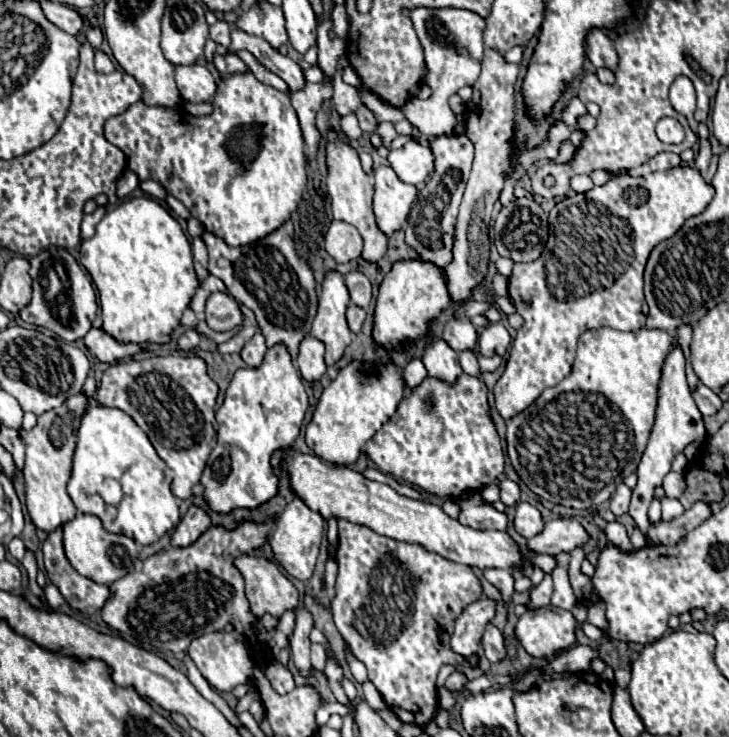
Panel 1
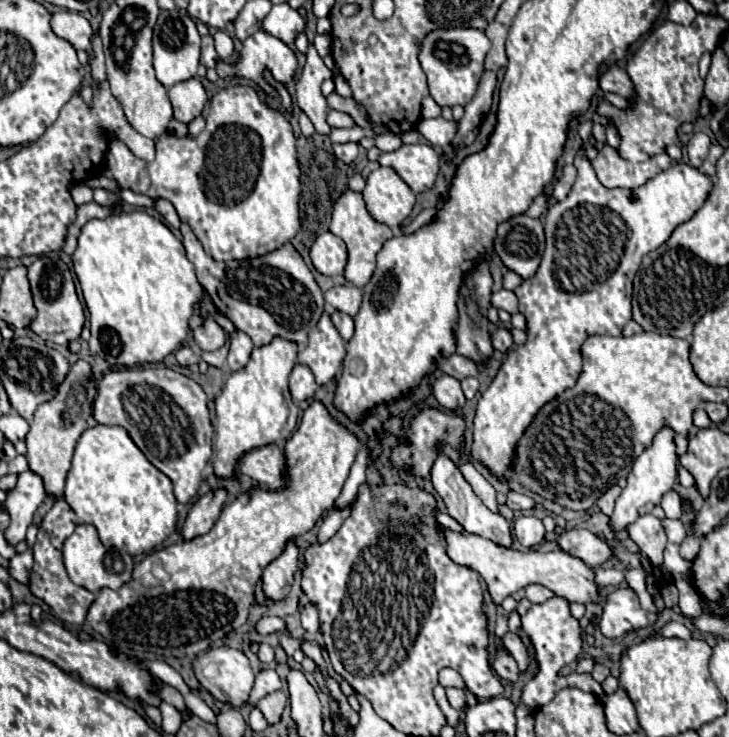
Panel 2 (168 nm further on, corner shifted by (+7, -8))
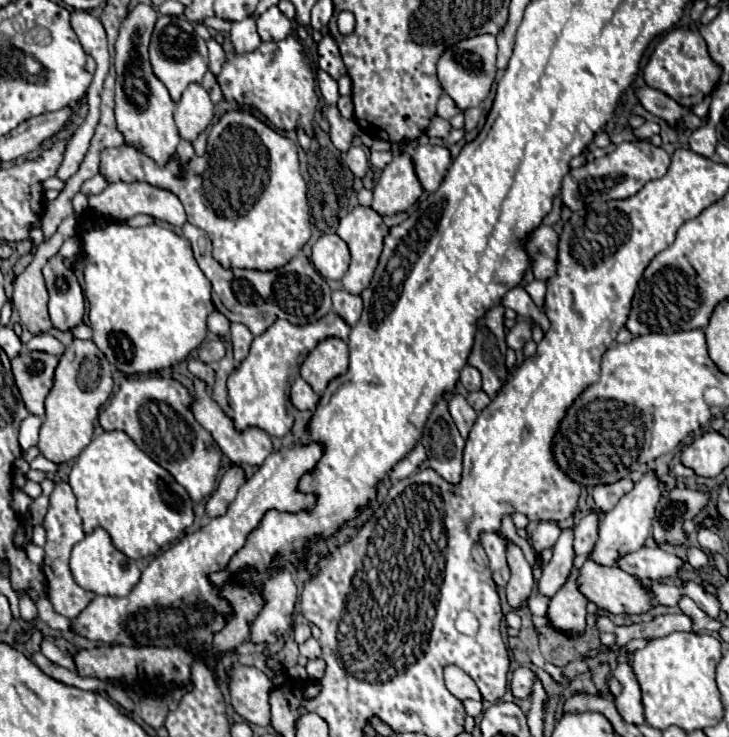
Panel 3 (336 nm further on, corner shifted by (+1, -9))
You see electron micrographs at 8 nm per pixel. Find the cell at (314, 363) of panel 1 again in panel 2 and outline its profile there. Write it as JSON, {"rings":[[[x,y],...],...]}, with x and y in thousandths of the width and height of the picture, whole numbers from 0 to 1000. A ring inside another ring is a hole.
{"rings":[[[406,494],[401,507],[398,507],[398,535],[401,535],[401,543],[403,545],[417,545],[417,543],[425,543],[433,532],[433,518],[431,518],[431,510],[425,507],[425,499],[422,497],[414,497],[414,494]]]}

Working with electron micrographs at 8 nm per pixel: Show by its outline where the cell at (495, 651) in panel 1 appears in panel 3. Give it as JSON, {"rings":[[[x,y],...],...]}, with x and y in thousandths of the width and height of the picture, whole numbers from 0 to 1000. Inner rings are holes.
{"rings":[[[711,905],[711,908],[705,910],[705,916],[702,916],[702,924],[700,924],[700,935],[702,935],[705,946],[711,946],[711,948],[724,946],[733,921],[735,921],[735,916],[733,916],[727,908]]]}

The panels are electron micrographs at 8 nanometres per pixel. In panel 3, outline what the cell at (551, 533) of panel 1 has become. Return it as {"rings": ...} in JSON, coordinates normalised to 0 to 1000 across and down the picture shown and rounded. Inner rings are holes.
{"rings":[[[881,742],[878,748],[867,748],[845,758],[845,769],[850,769],[853,775],[875,786],[892,788],[908,788],[914,783],[922,783],[933,772],[933,767],[936,761],[927,753],[919,753],[905,742]]]}

